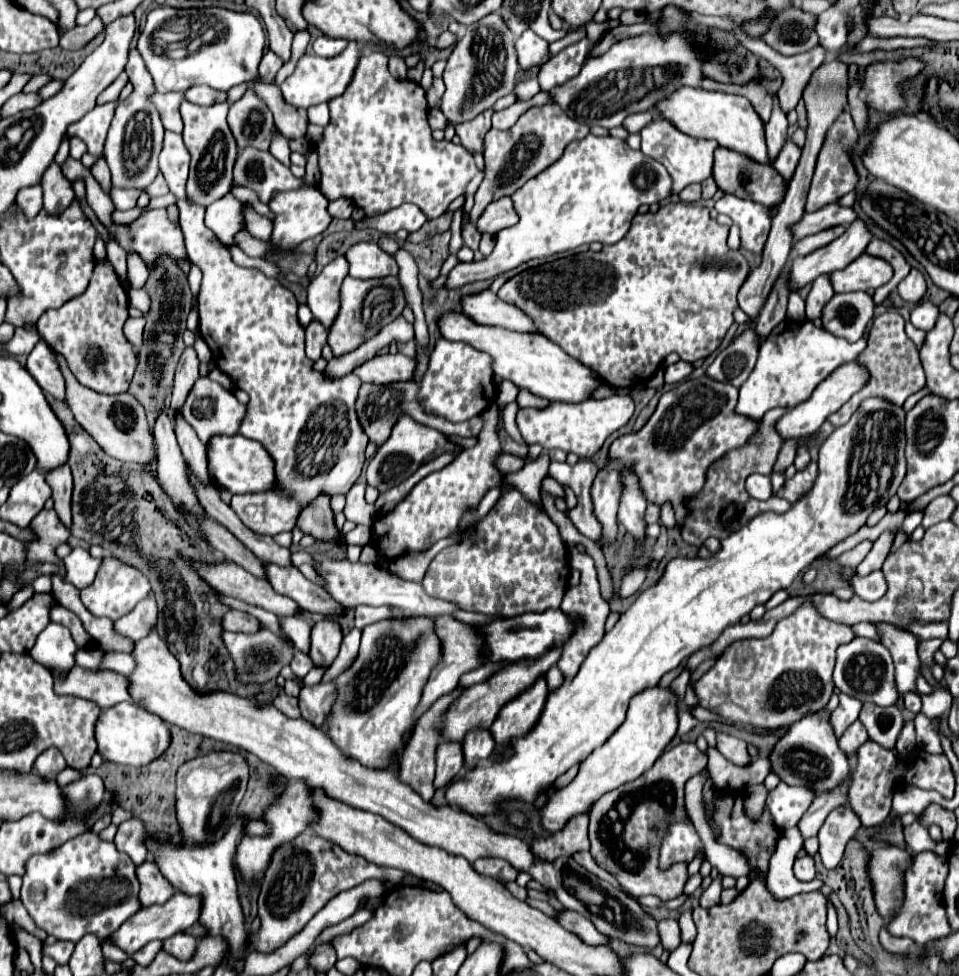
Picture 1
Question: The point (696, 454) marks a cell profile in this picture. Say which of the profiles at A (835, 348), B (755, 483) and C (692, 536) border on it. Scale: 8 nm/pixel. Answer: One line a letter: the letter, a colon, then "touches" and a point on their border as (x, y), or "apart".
A: touches (741, 413)
B: apart
C: touches (709, 468)

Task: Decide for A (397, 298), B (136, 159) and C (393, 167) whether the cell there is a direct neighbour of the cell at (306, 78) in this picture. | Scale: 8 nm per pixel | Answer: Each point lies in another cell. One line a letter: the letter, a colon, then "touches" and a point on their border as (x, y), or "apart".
A: apart
B: apart
C: touches (351, 76)

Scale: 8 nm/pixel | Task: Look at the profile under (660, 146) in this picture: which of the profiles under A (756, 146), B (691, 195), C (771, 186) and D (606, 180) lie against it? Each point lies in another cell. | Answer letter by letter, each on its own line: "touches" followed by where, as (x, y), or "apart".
A: touches (689, 134)
B: touches (688, 185)
C: touches (713, 161)
D: touches (663, 165)

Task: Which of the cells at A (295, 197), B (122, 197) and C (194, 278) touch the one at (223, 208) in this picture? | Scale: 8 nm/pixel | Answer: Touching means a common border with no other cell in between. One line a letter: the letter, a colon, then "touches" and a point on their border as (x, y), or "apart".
A: touches (236, 233)
B: apart
C: apart

